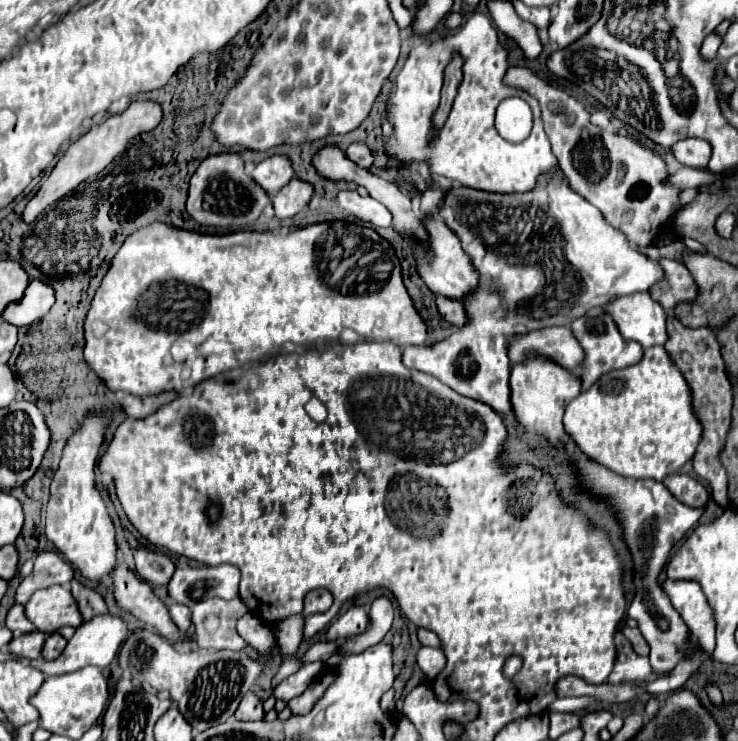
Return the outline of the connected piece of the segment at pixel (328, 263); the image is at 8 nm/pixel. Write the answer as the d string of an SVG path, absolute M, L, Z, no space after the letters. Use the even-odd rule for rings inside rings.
M152 223L148 227L142 227L134 231L120 251L114 257L114 263L110 265L100 289L94 295L92 307L88 311L84 331L86 331L86 347L84 347L84 359L92 371L100 379L106 381L106 385L112 391L128 391L132 395L158 395L164 391L190 391L200 381L214 377L218 373L232 371L236 367L246 365L248 361L262 359L266 353L278 355L282 351L284 343L296 343L296 345L312 345L318 339L326 341L338 341L340 333L344 329L352 329L364 337L376 339L376 341L392 341L396 345L422 345L426 341L426 323L418 315L406 287L402 281L402 267L400 261L392 249L392 245L382 239L374 229L356 225L356 223L316 223L302 227L294 233L282 235L270 235L260 231L236 231L228 235L206 235L196 231L184 231L176 229L166 223ZM326 235L326 241L318 245L318 239Z

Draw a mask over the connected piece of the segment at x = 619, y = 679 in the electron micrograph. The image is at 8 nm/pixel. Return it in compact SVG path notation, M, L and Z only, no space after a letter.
M620 631L616 633L614 641L616 641L618 655L616 655L614 671L610 675L610 683L614 683L614 685L620 685L620 683L648 685L654 679L658 679L662 675L668 675L668 673L654 673L648 657L636 655L636 651L632 649L632 643L628 643L628 639Z

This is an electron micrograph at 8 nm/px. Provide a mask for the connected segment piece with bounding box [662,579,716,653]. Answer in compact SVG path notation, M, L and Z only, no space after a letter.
M664 579L662 589L670 597L674 609L688 623L692 635L706 653L714 651L716 621L708 599L702 595L702 587L696 581L686 579Z

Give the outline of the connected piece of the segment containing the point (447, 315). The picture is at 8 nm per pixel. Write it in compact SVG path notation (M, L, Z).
M436 297L436 305L438 305L440 315L442 315L448 323L452 323L452 325L456 325L456 327L462 327L462 325L466 323L466 321L464 321L464 319L466 319L466 311L464 311L464 307L462 307L460 301Z

